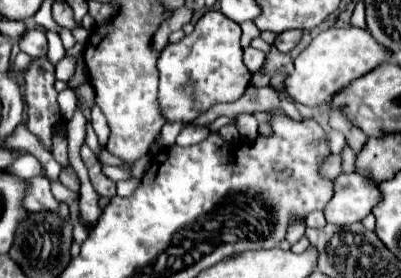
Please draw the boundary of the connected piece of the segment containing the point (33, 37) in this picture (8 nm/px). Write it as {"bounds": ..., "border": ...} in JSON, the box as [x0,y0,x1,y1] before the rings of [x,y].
{"bounds":[19,24,47,58],"border":[[[29,24],[25,34],[19,40],[19,48],[21,48],[21,52],[29,54],[31,58],[43,56],[43,54],[47,54],[47,38],[43,32],[33,28],[33,24]]]}

